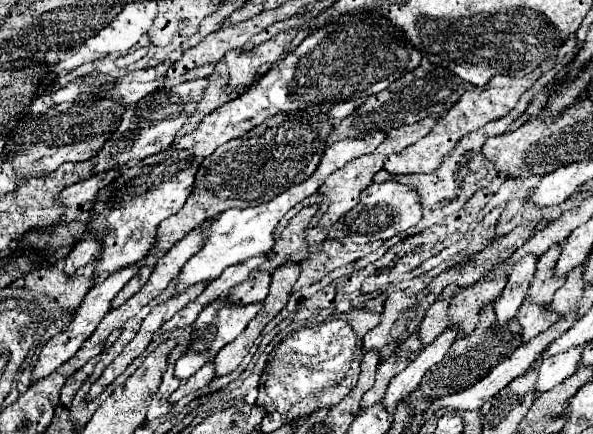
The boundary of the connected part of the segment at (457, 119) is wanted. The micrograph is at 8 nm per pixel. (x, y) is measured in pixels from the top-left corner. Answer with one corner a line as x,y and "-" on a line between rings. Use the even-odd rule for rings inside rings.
539,71
525,75
521,79
517,77
507,77
507,75
497,75
489,81
489,85
485,87
475,87
475,91
465,91
465,95
461,97
459,103
455,103
447,115
443,115
439,119
439,123
433,127
433,131
423,137
421,141
417,141
415,145
409,145
407,149
403,149
401,153
393,153
391,157
387,157
385,161
385,171
389,171
391,175
401,175
401,173
431,173
435,169
441,167
443,159
447,155
451,155
451,149
455,149
455,145
459,143
461,137
465,137
467,133
487,125
489,121
495,121
499,117
505,117
511,109
515,109
515,105
519,103
521,95
537,81

